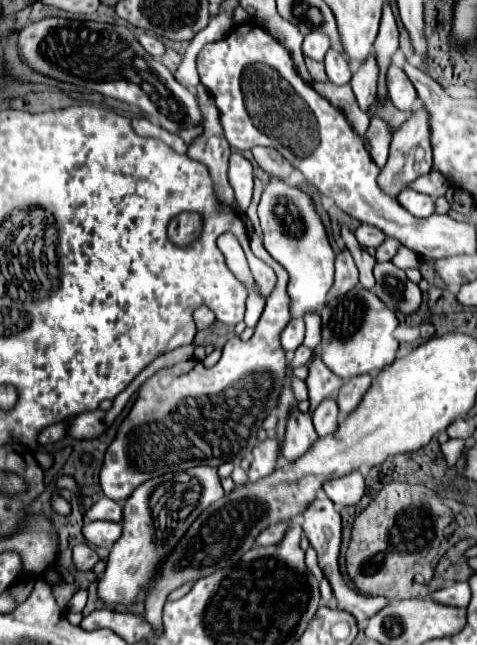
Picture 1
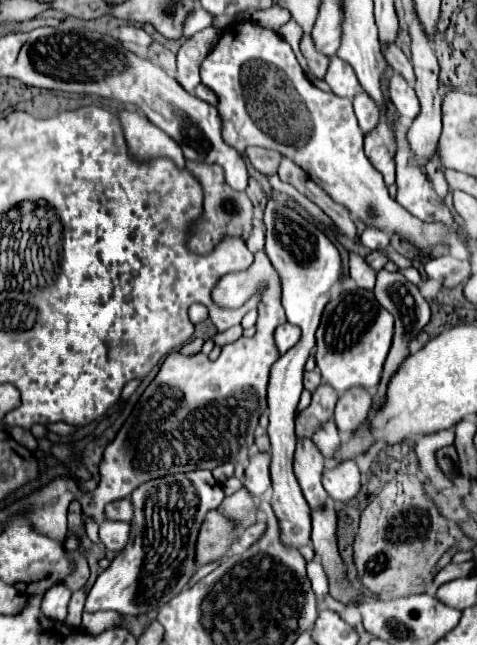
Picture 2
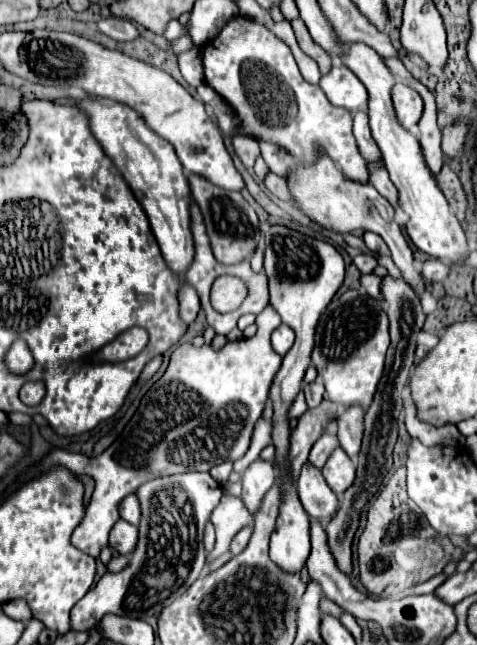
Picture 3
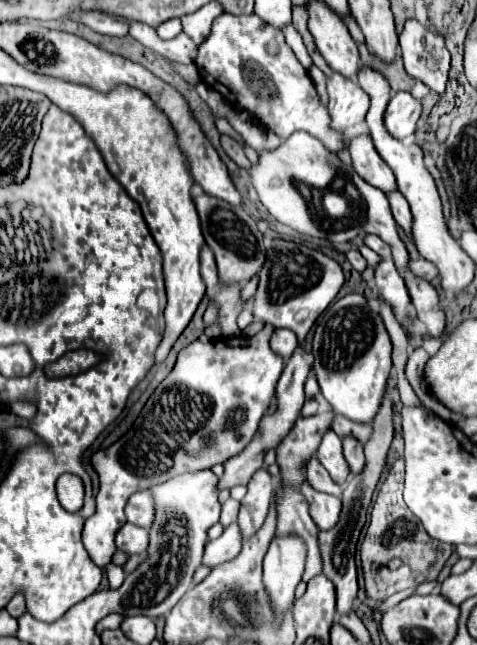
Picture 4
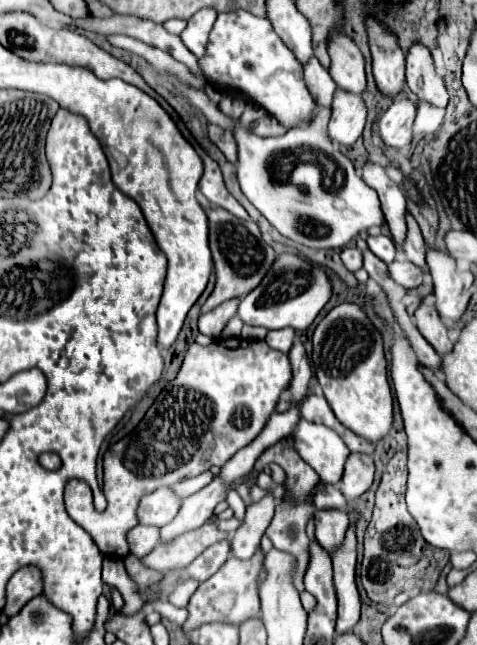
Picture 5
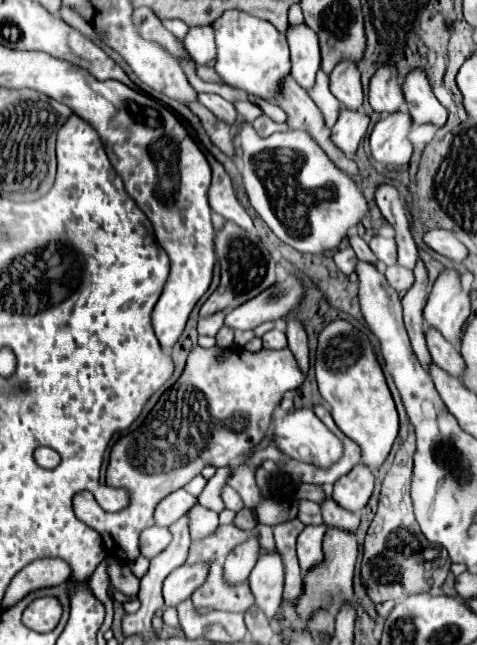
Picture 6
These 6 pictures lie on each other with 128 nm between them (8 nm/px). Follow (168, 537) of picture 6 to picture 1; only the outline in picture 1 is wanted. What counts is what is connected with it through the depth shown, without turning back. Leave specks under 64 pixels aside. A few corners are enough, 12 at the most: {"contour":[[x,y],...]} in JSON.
{"contour":[[86,522],[84,538],[102,548],[122,536],[122,524]]}

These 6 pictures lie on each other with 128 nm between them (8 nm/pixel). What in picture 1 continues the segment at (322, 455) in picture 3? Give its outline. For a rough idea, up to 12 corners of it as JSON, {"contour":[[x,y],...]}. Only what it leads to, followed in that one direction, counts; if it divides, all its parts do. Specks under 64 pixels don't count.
{"contour":[[324,400],[312,422],[320,438],[338,428],[338,408],[334,400]]}

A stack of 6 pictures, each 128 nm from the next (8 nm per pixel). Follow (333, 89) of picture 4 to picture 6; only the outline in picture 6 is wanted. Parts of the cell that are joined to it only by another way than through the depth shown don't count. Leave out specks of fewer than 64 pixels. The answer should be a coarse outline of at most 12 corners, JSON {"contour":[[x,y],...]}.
{"contour":[[340,110],[332,142],[352,158],[368,128],[362,112]]}

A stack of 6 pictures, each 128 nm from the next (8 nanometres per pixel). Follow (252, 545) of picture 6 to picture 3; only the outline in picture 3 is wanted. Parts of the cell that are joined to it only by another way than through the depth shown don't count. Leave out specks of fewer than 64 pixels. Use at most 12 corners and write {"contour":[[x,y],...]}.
{"contour":[[270,462],[242,474],[242,502],[256,514],[276,480]]}

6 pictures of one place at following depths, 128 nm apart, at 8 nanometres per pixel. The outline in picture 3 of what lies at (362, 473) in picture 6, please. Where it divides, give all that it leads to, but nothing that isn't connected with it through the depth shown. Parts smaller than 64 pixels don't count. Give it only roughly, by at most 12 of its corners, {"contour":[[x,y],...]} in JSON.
{"contour":[[360,408],[342,410],[338,440],[356,460],[362,444]]}

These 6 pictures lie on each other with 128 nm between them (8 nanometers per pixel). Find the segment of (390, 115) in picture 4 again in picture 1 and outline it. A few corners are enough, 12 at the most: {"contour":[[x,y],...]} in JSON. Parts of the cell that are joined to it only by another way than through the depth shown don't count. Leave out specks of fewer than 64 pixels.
{"contour":[[388,70],[388,96],[402,112],[418,106],[418,96],[404,70]]}

